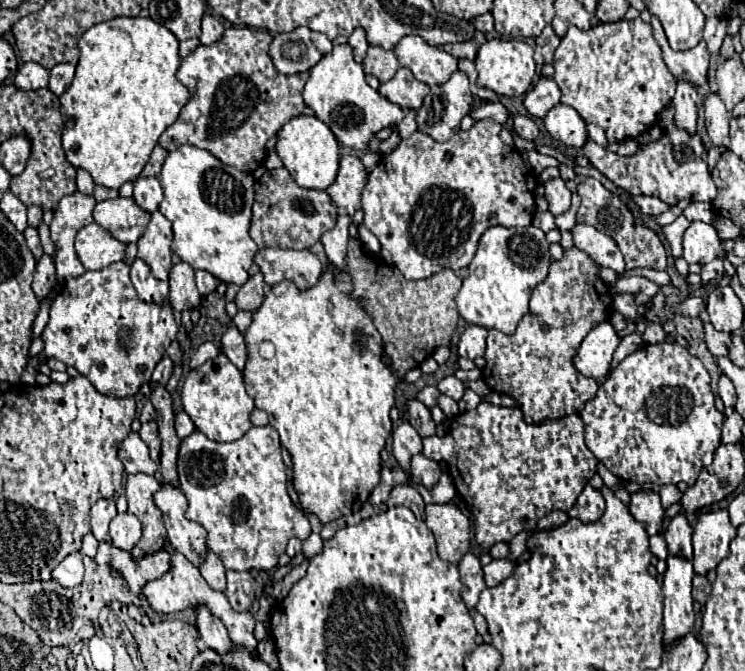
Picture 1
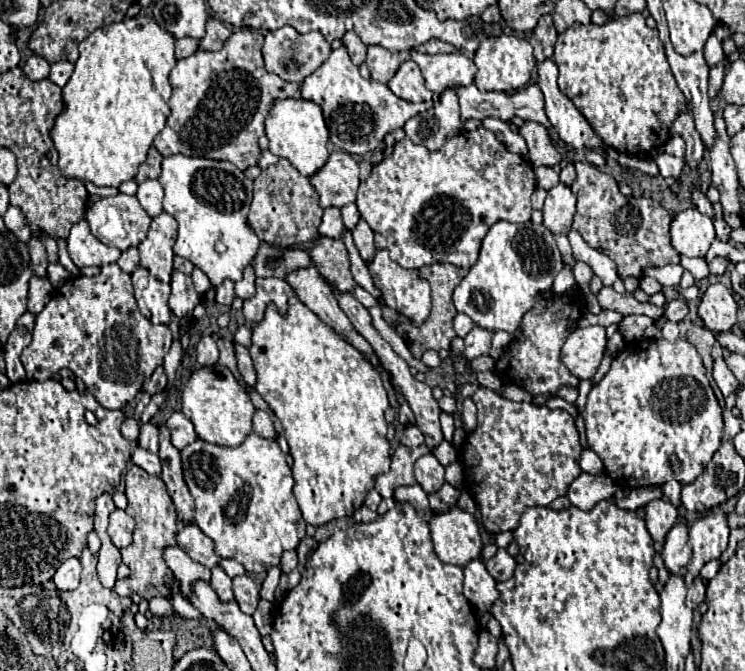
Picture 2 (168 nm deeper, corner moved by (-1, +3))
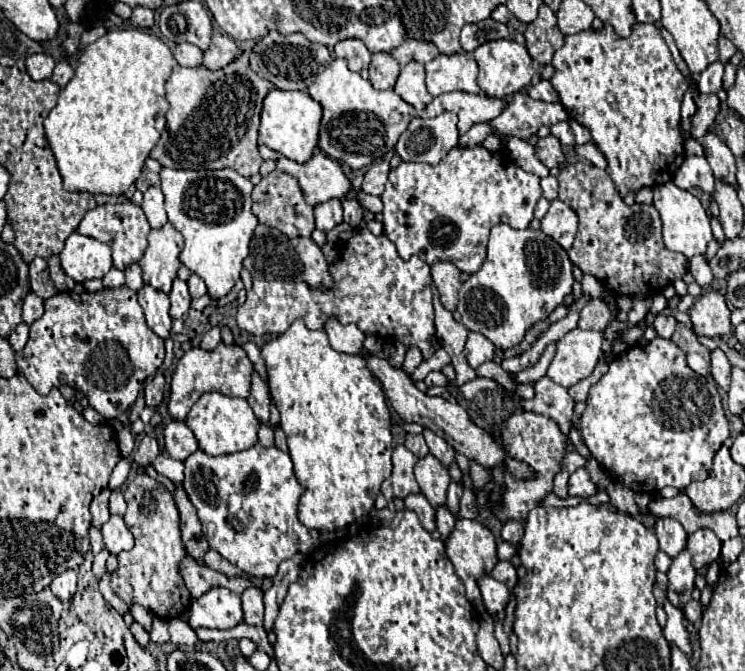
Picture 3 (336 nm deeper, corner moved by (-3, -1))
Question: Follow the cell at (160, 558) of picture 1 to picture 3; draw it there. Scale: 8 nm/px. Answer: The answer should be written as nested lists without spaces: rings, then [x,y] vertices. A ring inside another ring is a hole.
[[[186,556],[182,560],[180,570],[182,570],[186,588],[192,594],[192,598],[200,598],[204,592],[208,592],[214,586],[224,586],[224,588],[228,588],[228,590],[232,590],[236,594],[242,594],[244,588],[254,586],[248,578],[242,578],[242,576],[236,576],[236,578],[224,576],[224,574],[220,574],[220,572],[208,568],[208,566],[204,566],[204,564],[194,562],[190,556]]]

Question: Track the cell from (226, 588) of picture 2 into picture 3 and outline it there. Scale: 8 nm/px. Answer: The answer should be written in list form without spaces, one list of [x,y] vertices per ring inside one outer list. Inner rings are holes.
[[[212,588],[200,600],[192,600],[190,628],[218,628],[228,630],[242,622],[240,596],[228,588]]]

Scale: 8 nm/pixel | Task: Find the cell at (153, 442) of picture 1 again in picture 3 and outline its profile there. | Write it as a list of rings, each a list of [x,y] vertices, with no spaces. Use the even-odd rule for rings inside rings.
[[[144,436],[144,438],[140,440],[140,444],[138,444],[138,448],[136,448],[134,462],[136,462],[138,466],[148,466],[148,464],[152,464],[152,460],[154,460],[158,454],[160,454],[158,442],[156,442],[154,438],[150,438],[150,436]]]

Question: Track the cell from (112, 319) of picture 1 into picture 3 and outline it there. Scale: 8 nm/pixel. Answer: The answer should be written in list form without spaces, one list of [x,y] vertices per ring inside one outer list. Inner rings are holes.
[[[128,286],[100,292],[58,292],[44,302],[44,316],[30,326],[30,338],[16,354],[22,374],[40,394],[62,384],[80,390],[106,420],[124,414],[144,380],[164,362],[164,340],[144,320],[136,292]]]

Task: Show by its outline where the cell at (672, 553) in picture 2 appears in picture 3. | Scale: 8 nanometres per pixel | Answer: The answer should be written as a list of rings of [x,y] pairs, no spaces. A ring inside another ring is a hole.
[[[682,550],[672,560],[672,566],[668,570],[668,588],[672,588],[678,594],[682,594],[682,592],[692,594],[694,578],[696,578],[696,570],[692,566],[692,556],[688,550]]]

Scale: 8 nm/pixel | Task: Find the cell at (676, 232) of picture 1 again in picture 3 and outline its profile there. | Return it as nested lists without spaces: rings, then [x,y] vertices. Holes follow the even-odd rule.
[[[704,255],[690,258],[690,262],[688,262],[688,270],[694,274],[694,278],[696,278],[696,282],[698,282],[700,286],[708,286],[708,284],[711,284],[712,280],[714,280],[714,274],[712,274],[708,262],[704,260]]]

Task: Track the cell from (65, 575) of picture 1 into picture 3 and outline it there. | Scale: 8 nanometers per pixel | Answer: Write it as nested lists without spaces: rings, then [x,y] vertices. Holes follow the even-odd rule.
[[[74,570],[62,572],[60,576],[56,576],[52,580],[50,588],[52,588],[52,592],[54,592],[54,596],[58,600],[62,600],[62,602],[70,600],[74,596],[74,592],[76,592],[76,572]]]

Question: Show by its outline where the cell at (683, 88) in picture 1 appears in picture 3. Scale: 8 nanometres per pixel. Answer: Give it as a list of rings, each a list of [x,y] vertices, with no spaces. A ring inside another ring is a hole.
[[[688,156],[684,160],[684,164],[678,168],[678,172],[674,176],[674,184],[678,188],[698,186],[706,194],[710,194],[710,196],[714,194],[714,174],[704,156]]]

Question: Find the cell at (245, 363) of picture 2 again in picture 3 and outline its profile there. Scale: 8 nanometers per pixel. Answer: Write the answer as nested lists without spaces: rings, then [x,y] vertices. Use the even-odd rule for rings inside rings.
[[[258,374],[252,376],[252,390],[250,390],[250,396],[248,396],[248,404],[254,410],[260,424],[270,424],[270,412],[268,412],[270,396],[268,396],[266,382]]]

